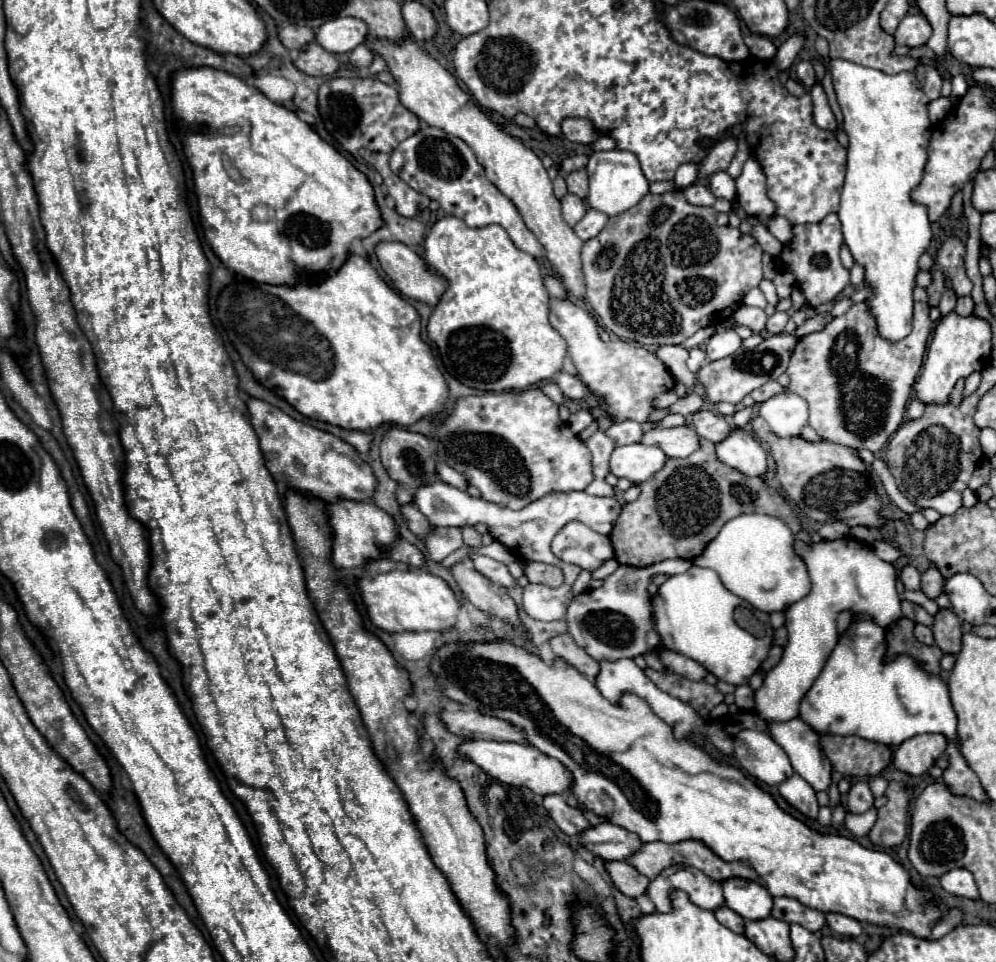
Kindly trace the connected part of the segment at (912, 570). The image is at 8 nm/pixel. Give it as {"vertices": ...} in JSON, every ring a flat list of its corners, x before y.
{"vertices":[[906,565,902,571,900,571,900,579,904,583,906,589,912,589,912,591,918,591,920,589,920,573,916,567,912,565]]}

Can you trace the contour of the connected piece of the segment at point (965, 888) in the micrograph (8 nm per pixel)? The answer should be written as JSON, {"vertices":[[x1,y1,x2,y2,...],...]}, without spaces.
{"vertices":[[954,869,948,871,946,875,940,877,940,883,946,893,954,897,964,897,964,899,980,899,978,887,974,883,974,877,968,869]]}

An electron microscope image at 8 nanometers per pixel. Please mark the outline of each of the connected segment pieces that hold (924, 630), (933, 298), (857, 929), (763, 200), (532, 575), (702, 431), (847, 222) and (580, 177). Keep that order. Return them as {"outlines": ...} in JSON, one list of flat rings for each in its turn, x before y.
{"outlines":[[[916,625,914,635,916,635,916,639,918,639,920,643,924,643,924,645,934,645,934,637,932,637,932,629,930,629,930,627,926,627,926,625]],[[954,235,946,237,942,247,936,251,936,259,934,259,934,265,930,269,932,281,926,287,930,307,938,305,946,283,950,283,956,297,970,295,972,281,968,279,966,269,964,269,964,255,966,255,966,247]],[[828,913,826,921,828,921,828,927,842,937,858,937,862,933,862,923,858,919,848,917,848,915]],[[753,155,746,159,736,182,737,202,748,215,768,219,774,215,776,205,766,193,766,175]],[[520,561,524,567,524,573,528,575,530,583,540,583,546,587,560,587,564,581,564,575,558,567,546,565,546,563,534,563,534,561]],[[702,409,702,411,694,413,692,425,694,425,694,429,698,431,700,437,704,437,704,439,708,439,712,443,724,441,732,431,732,427,726,423,724,417,716,415,716,413,708,411,708,409]],[[830,59,828,69,832,75,834,91,838,97,838,105,844,113,844,131,848,135,848,171,846,183,842,189,838,217,842,223,844,241,850,247,850,253,856,263,866,267,866,279,872,285,874,297,866,301,872,307,872,313,878,323,878,333,884,339,900,341,910,333,912,319,912,291,916,287,918,259,928,249,932,239,930,219,926,215,926,207,912,203,910,191,920,183,922,171,928,159,928,141,930,141,930,119,928,119,928,103,940,97,942,79,938,71,930,65,920,65,914,71,884,75,878,69,868,69,844,59]],[[584,169,580,171,572,171,568,177,566,177,566,183,568,183,568,191,586,199,588,195,588,175]]]}

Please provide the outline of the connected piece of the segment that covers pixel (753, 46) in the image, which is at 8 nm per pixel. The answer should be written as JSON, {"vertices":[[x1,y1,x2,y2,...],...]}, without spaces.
{"vertices":[[750,35,750,37,746,37,746,45,750,47,750,53,762,61,770,61,776,55,776,47,768,37]]}

